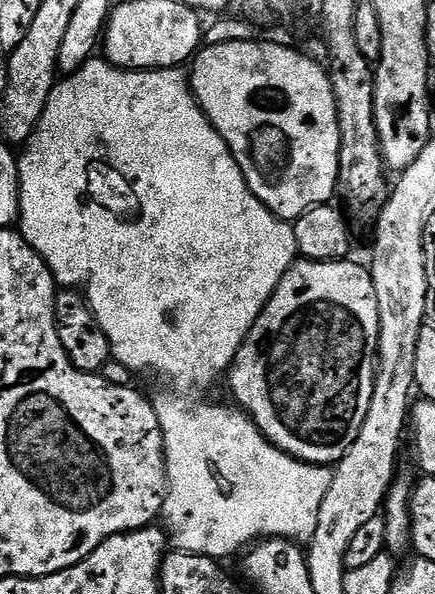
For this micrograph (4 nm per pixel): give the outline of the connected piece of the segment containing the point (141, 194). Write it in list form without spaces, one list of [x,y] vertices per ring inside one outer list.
[[[94,58],[57,83],[47,102],[47,110],[43,110],[43,118],[39,118],[37,129],[33,131],[29,143],[24,145],[22,152],[25,153],[20,153],[17,162],[21,179],[19,231],[26,242],[45,259],[45,265],[53,271],[53,278],[58,285],[69,290],[83,289],[99,326],[103,326],[107,334],[112,359],[133,374],[154,372],[173,387],[177,396],[169,396],[162,404],[156,405],[165,443],[165,465],[169,471],[169,493],[165,496],[163,509],[164,527],[176,551],[222,558],[221,556],[233,556],[240,548],[248,549],[254,542],[266,538],[284,538],[294,542],[307,542],[312,538],[315,526],[319,526],[319,506],[323,506],[323,498],[327,498],[327,490],[331,490],[333,468],[324,464],[309,464],[306,460],[297,460],[294,456],[279,451],[252,422],[221,424],[216,406],[193,396],[193,392],[211,387],[220,376],[222,379],[223,374],[228,373],[251,326],[255,326],[261,317],[261,311],[275,294],[283,274],[287,274],[287,270],[298,259],[299,253],[292,223],[280,220],[266,204],[259,202],[227,142],[197,105],[190,77],[186,73],[184,76],[181,71],[180,67],[126,70],[114,68],[104,58]]]

